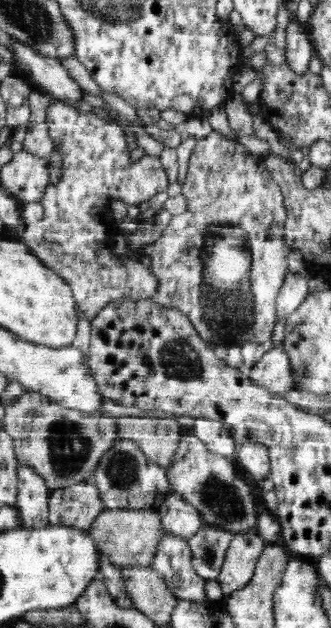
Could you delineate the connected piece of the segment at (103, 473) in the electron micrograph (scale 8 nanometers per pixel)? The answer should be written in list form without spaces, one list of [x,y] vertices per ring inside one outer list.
[[[128,439],[117,441],[112,448],[104,451],[90,477],[98,489],[103,508],[156,511],[163,497],[172,491],[167,469],[152,463],[138,445]]]

